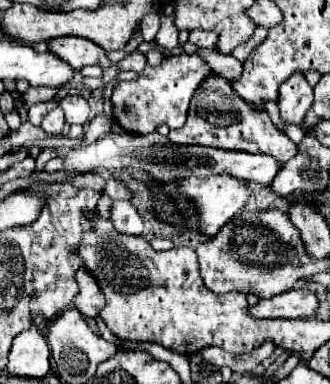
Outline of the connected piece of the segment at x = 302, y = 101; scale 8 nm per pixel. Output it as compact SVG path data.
M295 71L285 83L279 87L279 109L283 121L291 121L301 125L305 111L313 103L313 87L307 83L303 71Z

